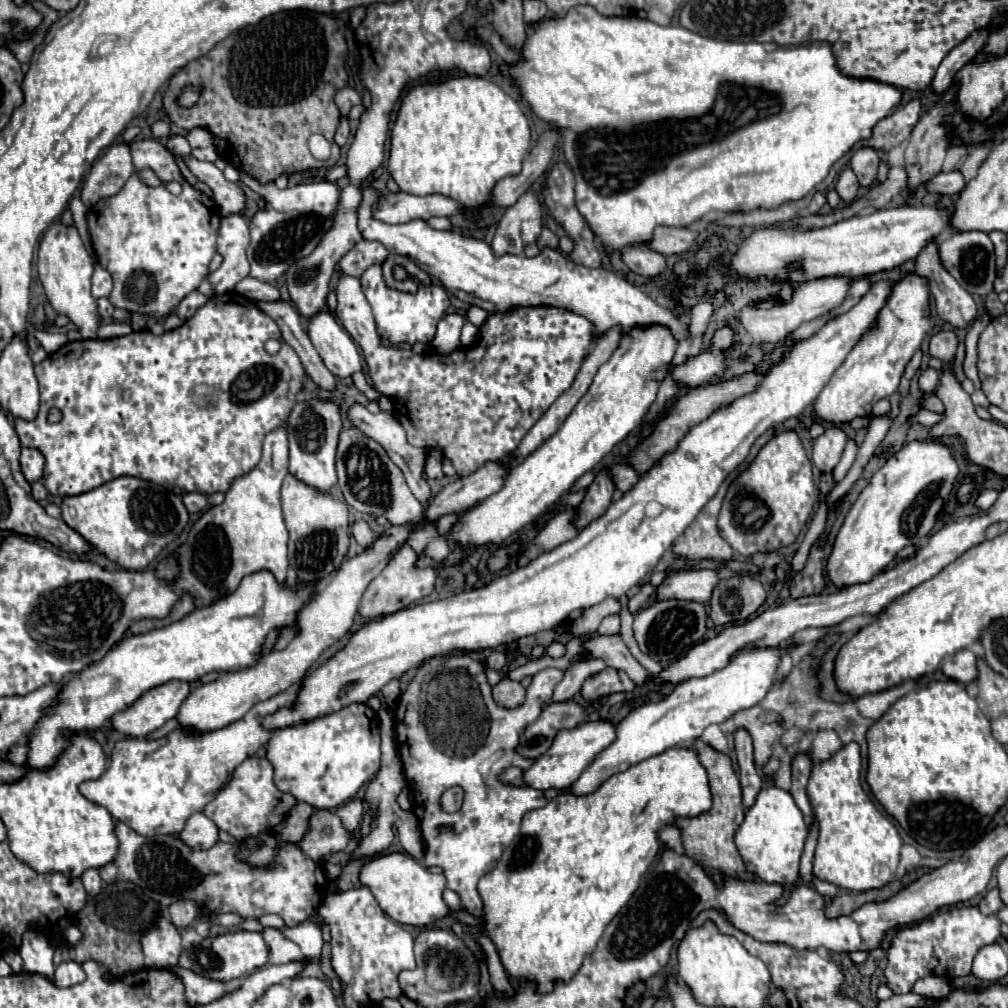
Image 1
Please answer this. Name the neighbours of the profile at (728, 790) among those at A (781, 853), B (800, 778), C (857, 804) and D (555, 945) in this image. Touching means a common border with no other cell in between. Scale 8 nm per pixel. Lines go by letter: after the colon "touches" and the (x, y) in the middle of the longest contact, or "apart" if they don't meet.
A: touches (739, 852)
B: apart
C: apart
D: touches (708, 786)

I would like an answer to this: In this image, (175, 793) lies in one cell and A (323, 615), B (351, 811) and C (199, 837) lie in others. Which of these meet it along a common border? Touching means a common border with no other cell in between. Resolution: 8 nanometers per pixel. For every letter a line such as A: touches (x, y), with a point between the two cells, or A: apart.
A: touches (240, 717)
B: apart
C: touches (187, 820)

